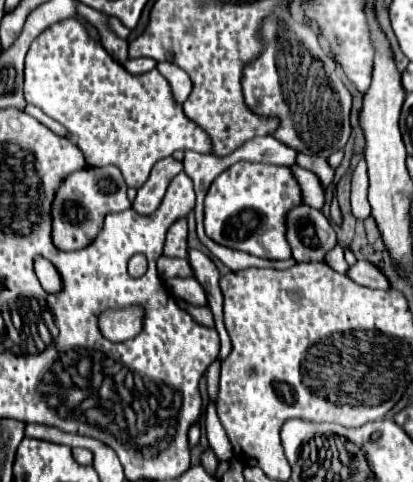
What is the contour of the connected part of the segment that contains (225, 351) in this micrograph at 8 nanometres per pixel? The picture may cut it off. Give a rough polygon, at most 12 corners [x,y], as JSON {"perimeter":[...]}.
{"perimeter":[[198,249],[188,251],[194,277],[204,287],[220,335],[220,359],[232,351],[222,323],[222,291],[216,265]]}

